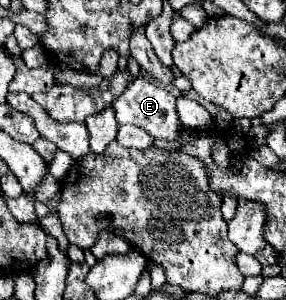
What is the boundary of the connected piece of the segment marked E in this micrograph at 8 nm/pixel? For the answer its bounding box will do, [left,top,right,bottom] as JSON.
[113,78,181,140]

